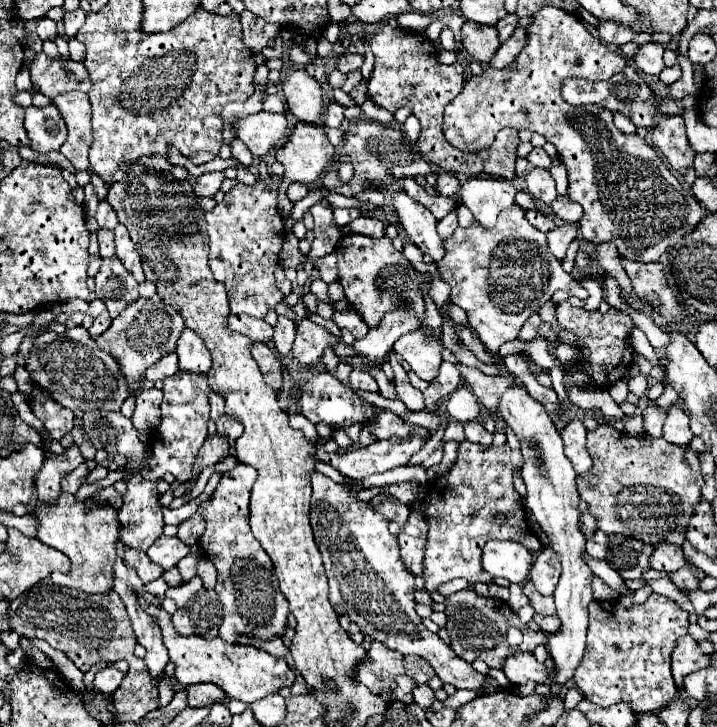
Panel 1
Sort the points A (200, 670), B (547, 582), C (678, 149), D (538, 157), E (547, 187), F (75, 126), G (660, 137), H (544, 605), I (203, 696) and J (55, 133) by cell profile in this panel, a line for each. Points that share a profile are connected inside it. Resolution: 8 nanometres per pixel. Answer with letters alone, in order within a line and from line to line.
A
B
C G
D
E
F
H
I
J

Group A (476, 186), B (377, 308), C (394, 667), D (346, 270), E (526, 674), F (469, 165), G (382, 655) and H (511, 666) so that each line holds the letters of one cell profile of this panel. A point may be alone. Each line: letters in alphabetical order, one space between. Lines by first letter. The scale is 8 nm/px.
A
B D
C G
E H
F

